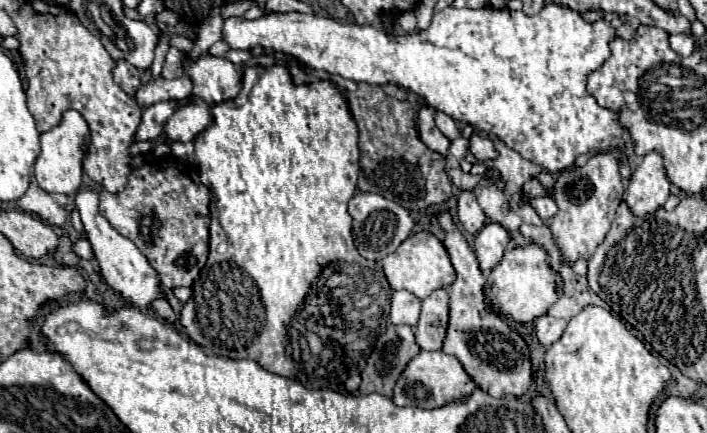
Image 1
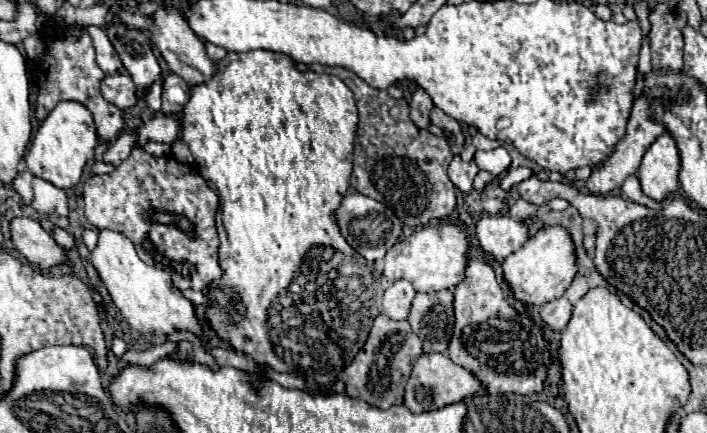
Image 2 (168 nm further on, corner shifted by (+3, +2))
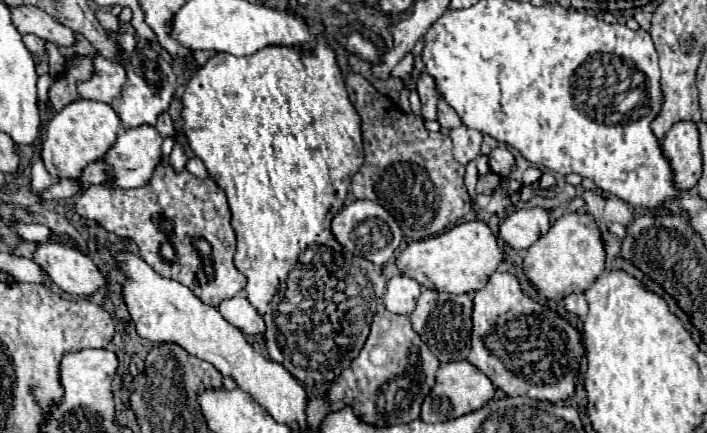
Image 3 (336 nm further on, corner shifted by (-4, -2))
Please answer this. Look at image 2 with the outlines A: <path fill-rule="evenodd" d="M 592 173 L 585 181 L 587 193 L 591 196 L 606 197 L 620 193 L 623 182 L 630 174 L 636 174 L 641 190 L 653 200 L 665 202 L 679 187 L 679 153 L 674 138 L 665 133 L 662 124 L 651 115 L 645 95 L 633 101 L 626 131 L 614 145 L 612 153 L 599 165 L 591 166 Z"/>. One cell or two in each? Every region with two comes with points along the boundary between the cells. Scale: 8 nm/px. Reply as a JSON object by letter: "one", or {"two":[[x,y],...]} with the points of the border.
{"A":{"two":[[665,133],[662,133],[645,150],[636,173]]}}

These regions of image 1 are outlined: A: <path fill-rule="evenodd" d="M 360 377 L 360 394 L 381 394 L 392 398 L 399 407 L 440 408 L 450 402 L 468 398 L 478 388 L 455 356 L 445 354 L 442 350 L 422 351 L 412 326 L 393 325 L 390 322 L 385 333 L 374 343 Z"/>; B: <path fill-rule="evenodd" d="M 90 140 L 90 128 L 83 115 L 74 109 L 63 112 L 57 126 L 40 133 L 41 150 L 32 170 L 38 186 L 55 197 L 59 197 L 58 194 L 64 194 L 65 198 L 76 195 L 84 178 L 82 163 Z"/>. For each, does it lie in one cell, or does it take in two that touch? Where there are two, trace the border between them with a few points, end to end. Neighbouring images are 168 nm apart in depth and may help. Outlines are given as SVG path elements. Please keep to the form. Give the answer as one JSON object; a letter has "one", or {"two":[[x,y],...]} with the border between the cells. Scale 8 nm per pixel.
{"A":{"two":[[422,351],[419,351],[406,364],[396,380],[392,397]]},"B":"one"}

